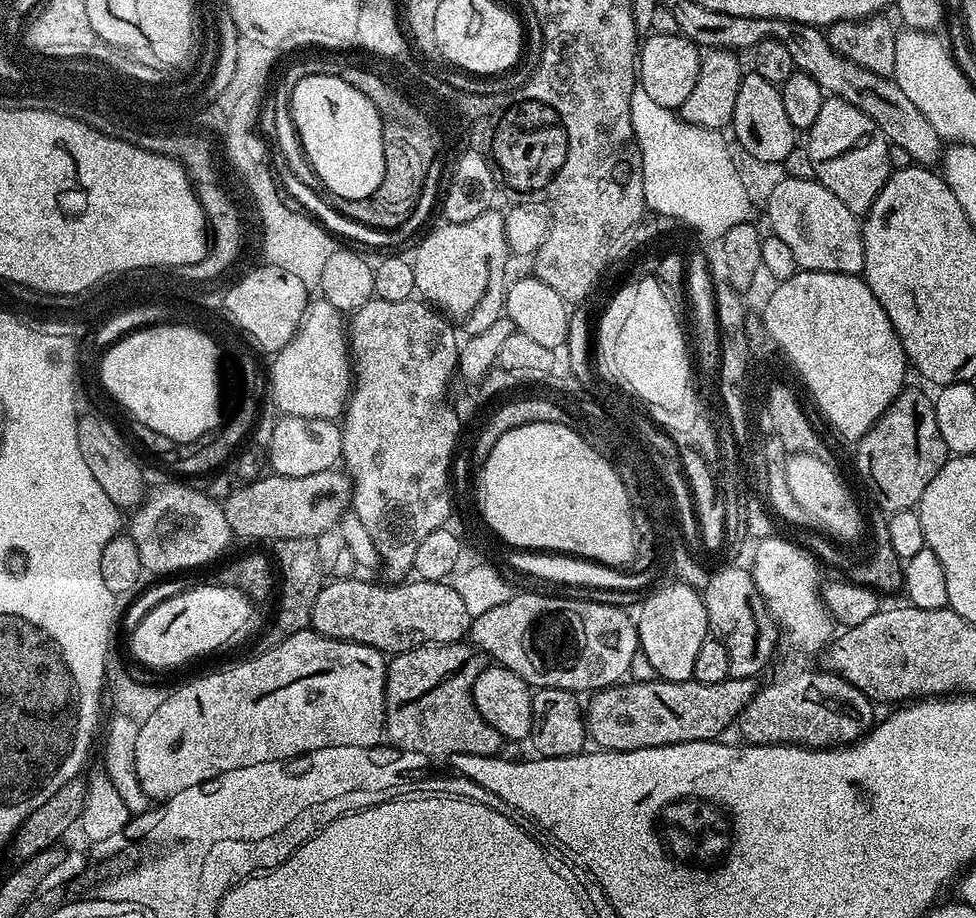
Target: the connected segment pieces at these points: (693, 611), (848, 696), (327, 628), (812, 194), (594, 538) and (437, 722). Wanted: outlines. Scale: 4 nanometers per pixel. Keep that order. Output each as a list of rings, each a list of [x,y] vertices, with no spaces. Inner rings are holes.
[[[683,582],[664,585],[665,588],[657,587],[651,594],[645,595],[639,605],[638,619],[635,621],[638,648],[659,679],[674,682],[691,680],[694,658],[702,642],[710,636],[704,598],[697,589]]]
[[[784,668],[768,685],[757,687],[754,698],[740,712],[743,739],[750,744],[800,744],[803,748],[835,748],[859,740],[874,723],[873,701],[846,678],[816,668]]]
[[[329,579],[314,598],[311,631],[335,640],[353,640],[385,654],[408,652],[424,644],[458,644],[469,635],[474,617],[466,610],[461,595],[448,582],[409,579],[407,582],[371,584],[368,580]]]
[[[785,178],[764,202],[771,233],[793,251],[799,269],[859,275],[864,268],[864,236],[859,217],[836,194],[813,179]]]
[[[534,422],[511,429],[509,433],[502,435],[498,438],[498,442],[494,443],[483,468],[478,472],[478,477],[480,477],[478,494],[484,500],[480,512],[485,516],[487,527],[492,532],[493,530],[496,531],[506,543],[513,544],[516,548],[549,548],[548,552],[552,554],[569,553],[577,557],[583,557],[585,560],[594,561],[601,561],[604,558],[626,558],[628,556],[630,530],[628,529],[626,486],[622,486],[622,478],[618,478],[614,466],[610,466],[610,462],[606,462],[606,458],[602,458],[602,454],[598,454],[598,450],[591,448],[574,429],[555,422]]]
[[[428,688],[422,694],[400,702],[398,706],[389,706],[384,713],[384,730],[387,739],[397,748],[439,758],[451,758],[458,754],[495,756],[501,751],[500,744],[502,745],[498,730],[491,728],[478,714],[472,692],[434,692],[432,688]]]

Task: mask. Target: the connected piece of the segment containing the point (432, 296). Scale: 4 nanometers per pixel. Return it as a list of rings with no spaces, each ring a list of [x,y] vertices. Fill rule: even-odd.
[[[496,210],[478,214],[470,222],[440,222],[410,256],[416,292],[443,314],[461,333],[473,336],[505,315],[504,293],[510,253],[504,217]]]

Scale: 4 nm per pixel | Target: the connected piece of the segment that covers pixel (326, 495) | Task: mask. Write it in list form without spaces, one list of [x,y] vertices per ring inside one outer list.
[[[327,468],[318,474],[306,474],[302,478],[264,474],[254,483],[234,490],[234,494],[230,494],[222,501],[222,507],[233,537],[239,539],[241,536],[244,540],[275,542],[286,538],[302,538],[303,536],[320,538],[323,532],[328,532],[331,528],[333,531],[340,524],[341,516],[349,511],[351,490],[352,481],[349,480],[347,471],[336,468]]]

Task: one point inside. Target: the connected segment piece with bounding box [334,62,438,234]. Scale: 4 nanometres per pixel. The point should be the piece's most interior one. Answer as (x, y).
(408, 150)

